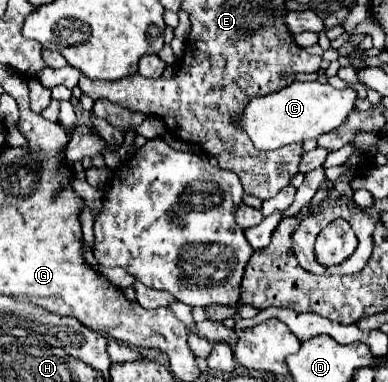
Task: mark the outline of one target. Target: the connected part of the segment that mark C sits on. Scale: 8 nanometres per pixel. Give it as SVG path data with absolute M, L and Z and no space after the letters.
M294 82L278 92L272 92L270 96L250 100L240 118L240 124L258 150L276 150L286 144L304 142L308 138L316 140L320 134L338 128L354 110L354 100L354 88L336 90L330 84L320 82Z

